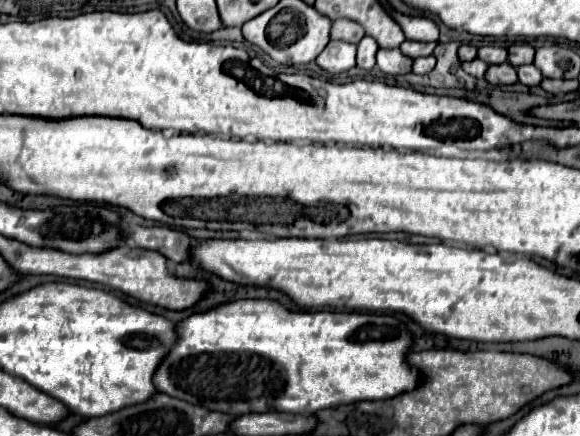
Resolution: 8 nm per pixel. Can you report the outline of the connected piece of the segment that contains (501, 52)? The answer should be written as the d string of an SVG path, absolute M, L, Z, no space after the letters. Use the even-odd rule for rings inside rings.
M483 46L479 48L479 58L487 64L503 64L507 62L507 50L499 46Z

